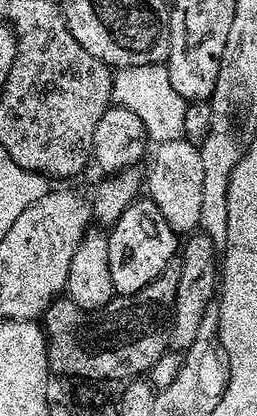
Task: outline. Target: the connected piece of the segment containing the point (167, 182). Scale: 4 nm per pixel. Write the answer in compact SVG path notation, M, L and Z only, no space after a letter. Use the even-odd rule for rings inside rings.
M170 140L158 145L150 157L151 165L145 172L145 192L157 202L157 210L176 234L191 234L199 228L201 218L201 194L204 193L205 174L201 167L200 145L188 140Z

